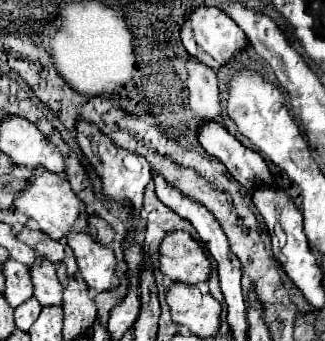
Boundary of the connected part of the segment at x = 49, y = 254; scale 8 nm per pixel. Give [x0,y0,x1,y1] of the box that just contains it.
[17,227,77,277]

